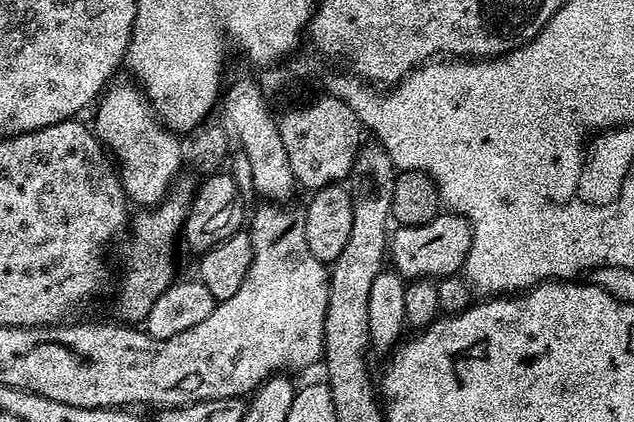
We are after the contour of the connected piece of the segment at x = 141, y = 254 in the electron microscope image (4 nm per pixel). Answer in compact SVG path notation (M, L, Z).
M186 174L180 175L158 204L136 211L139 213L130 217L127 245L123 248L123 277L119 280L119 293L115 296L120 321L131 326L142 325L153 308L153 302L157 302L157 298L161 298L176 279L175 243L180 243L183 223L191 210L196 187L196 181L191 181Z

